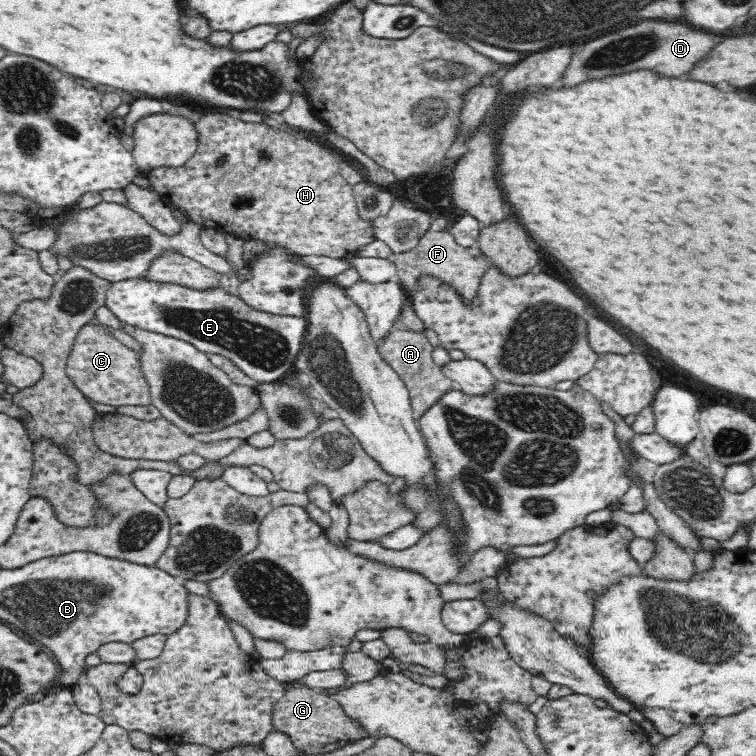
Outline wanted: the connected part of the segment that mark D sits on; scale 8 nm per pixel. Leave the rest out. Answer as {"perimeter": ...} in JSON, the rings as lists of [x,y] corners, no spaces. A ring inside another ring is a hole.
{"perimeter":[[[642,20],[630,28],[622,28],[618,32],[610,32],[602,38],[576,46],[571,64],[559,84],[574,86],[587,78],[600,78],[642,68],[656,70],[664,76],[679,77],[681,74],[692,73],[717,44],[718,36],[712,31],[704,31],[682,22]]]}

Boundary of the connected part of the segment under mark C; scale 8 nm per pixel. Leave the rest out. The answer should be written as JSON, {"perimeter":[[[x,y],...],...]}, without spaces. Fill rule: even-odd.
{"perimeter":[[[94,324],[84,325],[72,347],[66,373],[86,398],[119,406],[146,406],[151,404],[149,386],[140,370],[139,356],[123,343],[112,337],[107,329]]]}

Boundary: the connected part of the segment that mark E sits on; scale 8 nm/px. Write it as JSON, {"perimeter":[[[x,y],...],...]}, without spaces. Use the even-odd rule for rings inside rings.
{"perimeter":[[[146,276],[129,278],[111,283],[106,291],[105,305],[120,322],[188,342],[204,353],[220,354],[259,383],[274,383],[294,371],[294,361],[302,350],[304,336],[308,330],[307,316],[280,315],[253,309],[240,295],[230,293],[221,284],[196,289],[186,287],[182,283],[152,281],[146,279]]]}

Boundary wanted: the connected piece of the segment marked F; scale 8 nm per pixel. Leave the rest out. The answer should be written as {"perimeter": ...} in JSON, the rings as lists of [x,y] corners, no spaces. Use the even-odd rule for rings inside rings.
{"perimeter":[[[425,230],[418,238],[418,244],[410,250],[393,253],[391,261],[394,263],[399,283],[408,297],[414,298],[418,294],[420,285],[417,281],[420,276],[431,276],[453,288],[459,294],[462,304],[466,306],[472,306],[472,300],[478,294],[481,278],[490,267],[476,246],[472,248],[460,246],[448,230],[444,232]]]}

